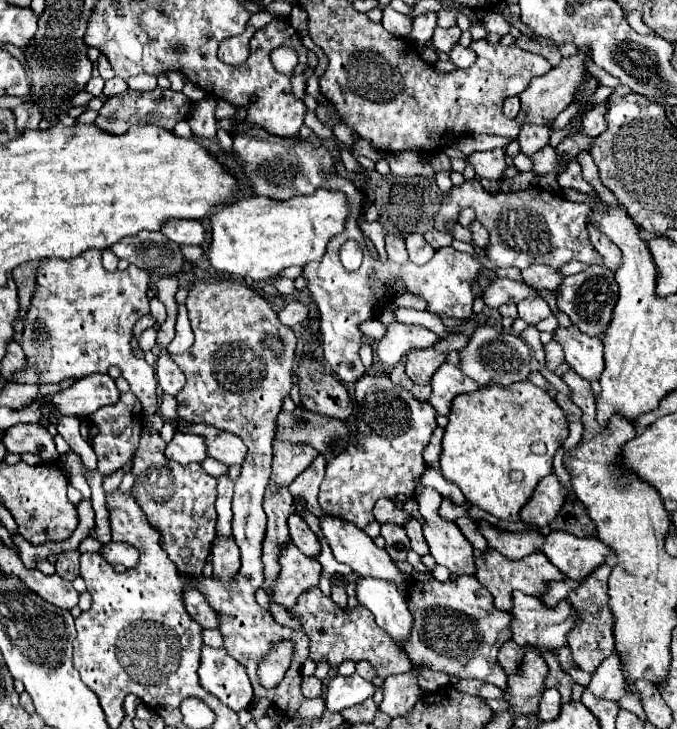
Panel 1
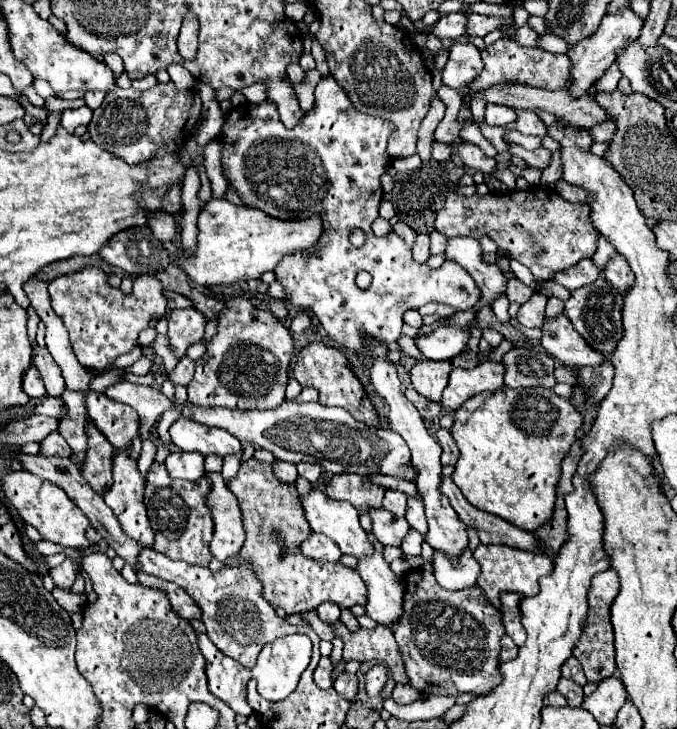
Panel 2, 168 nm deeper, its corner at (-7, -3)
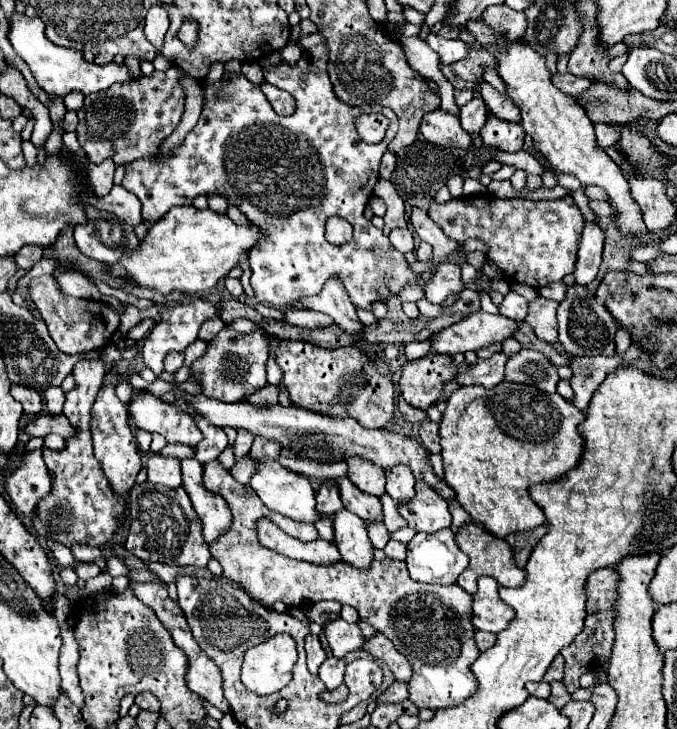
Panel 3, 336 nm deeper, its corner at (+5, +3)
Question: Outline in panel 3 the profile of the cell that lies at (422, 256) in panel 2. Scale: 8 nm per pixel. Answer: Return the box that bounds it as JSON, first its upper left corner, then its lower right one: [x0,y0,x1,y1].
[390,227,414,253]

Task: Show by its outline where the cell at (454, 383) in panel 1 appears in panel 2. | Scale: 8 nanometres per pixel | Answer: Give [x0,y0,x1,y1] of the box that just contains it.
[440,361,504,411]

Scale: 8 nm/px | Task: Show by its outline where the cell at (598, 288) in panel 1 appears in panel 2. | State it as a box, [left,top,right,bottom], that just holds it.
[564,277,624,355]

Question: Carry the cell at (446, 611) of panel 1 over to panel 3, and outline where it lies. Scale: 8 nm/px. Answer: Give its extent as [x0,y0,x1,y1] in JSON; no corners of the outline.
[204,461,480,709]

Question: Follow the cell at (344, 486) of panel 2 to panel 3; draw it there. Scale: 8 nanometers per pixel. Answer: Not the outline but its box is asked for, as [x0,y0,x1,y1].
[316,481,344,515]

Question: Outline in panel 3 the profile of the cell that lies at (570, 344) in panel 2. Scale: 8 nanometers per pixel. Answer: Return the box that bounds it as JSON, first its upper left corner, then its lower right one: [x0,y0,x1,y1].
[526,297,558,343]

